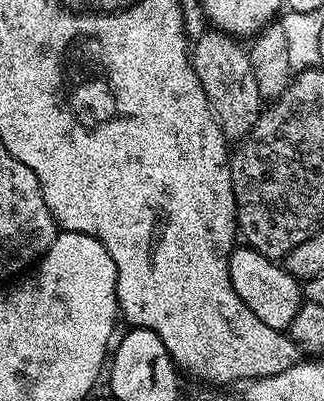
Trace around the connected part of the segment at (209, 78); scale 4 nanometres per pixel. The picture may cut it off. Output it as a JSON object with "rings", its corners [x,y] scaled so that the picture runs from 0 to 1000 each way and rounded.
{"rings":[[[639,75],[593,107],[590,155],[633,239],[660,279],[691,347],[735,354],[762,339],[812,272],[812,242],[784,192],[765,122],[728,92],[673,75]]]}

